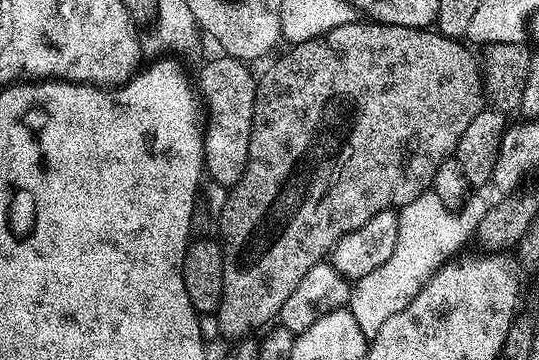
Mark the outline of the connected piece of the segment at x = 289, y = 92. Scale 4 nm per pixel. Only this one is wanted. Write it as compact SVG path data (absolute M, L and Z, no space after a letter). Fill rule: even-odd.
M357 21L338 25L330 33L307 39L289 46L288 52L277 63L272 63L259 76L254 97L254 117L250 125L250 153L242 177L227 192L228 200L220 211L219 242L224 248L224 268L222 269L222 301L214 312L216 323L228 341L247 339L253 333L267 328L279 316L282 305L290 293L294 293L298 281L314 269L314 265L325 262L331 256L332 246L346 233L366 225L370 217L383 211L405 207L414 197L429 190L438 173L442 161L453 158L456 146L466 133L470 121L478 117L485 106L484 80L482 67L467 51L469 48L456 37L441 35L439 30L422 27L403 27L375 21Z

